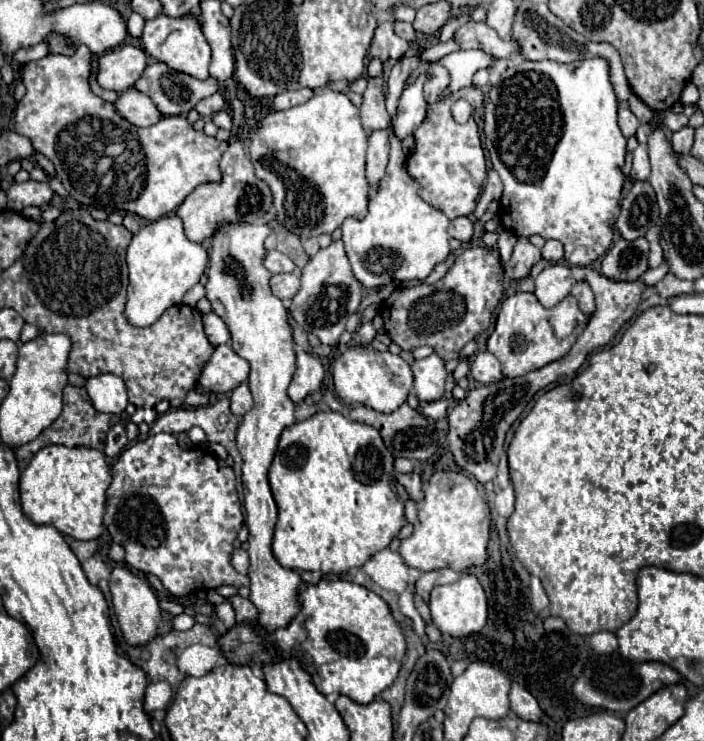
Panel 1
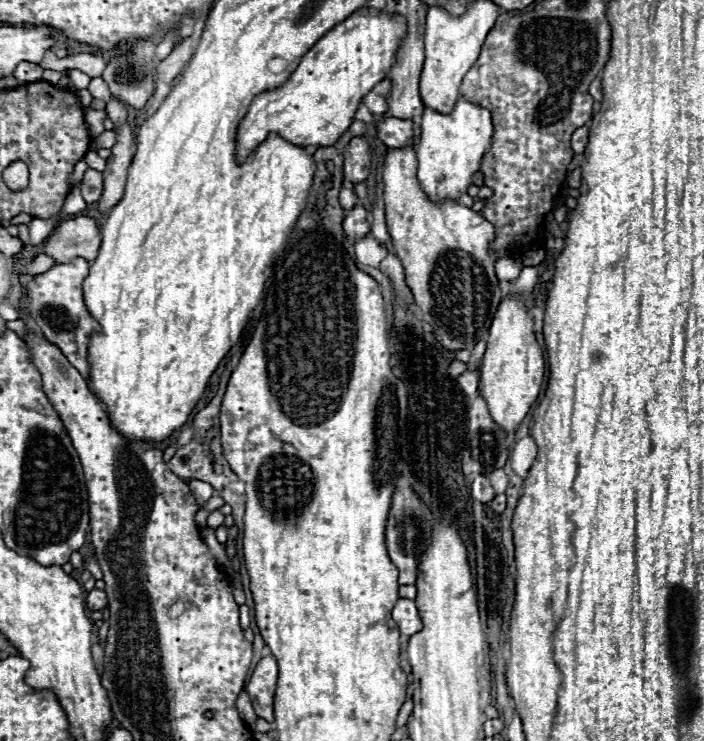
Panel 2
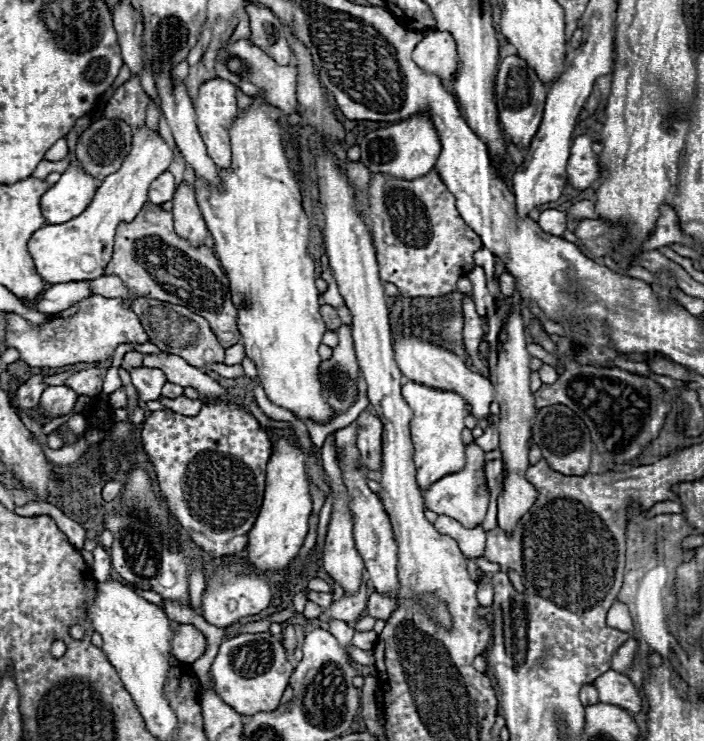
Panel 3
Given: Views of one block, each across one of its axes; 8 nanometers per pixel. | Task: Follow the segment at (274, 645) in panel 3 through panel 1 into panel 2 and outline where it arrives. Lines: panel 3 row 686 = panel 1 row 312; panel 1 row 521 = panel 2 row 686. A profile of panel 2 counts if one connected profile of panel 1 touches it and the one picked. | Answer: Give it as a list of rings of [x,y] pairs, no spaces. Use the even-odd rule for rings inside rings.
[[[268,654],[258,662],[254,674],[250,676],[250,682],[246,684],[246,692],[250,694],[256,714],[268,722],[274,720],[272,698],[276,692],[276,680],[278,680],[278,664],[276,658]]]

